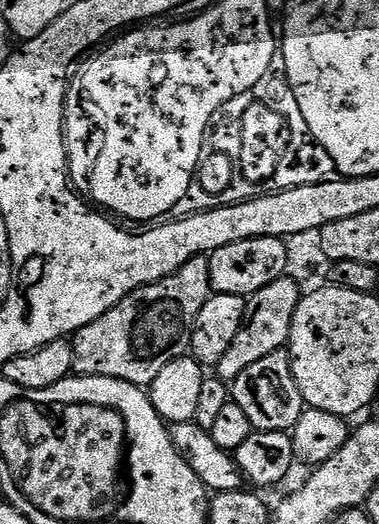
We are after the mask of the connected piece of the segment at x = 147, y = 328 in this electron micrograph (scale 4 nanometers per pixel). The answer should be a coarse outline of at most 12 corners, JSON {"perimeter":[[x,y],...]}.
{"perimeter":[[191,259],[71,336],[73,372],[151,388],[212,294]]}

